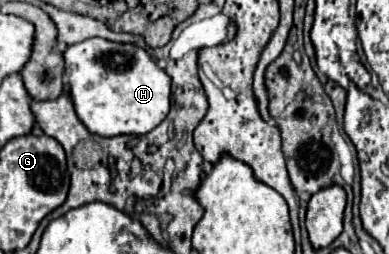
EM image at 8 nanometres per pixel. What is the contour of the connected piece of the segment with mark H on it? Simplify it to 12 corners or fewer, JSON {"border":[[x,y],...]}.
{"border":[[138,44],[68,46],[74,108],[98,136],[154,130],[170,76]]}

